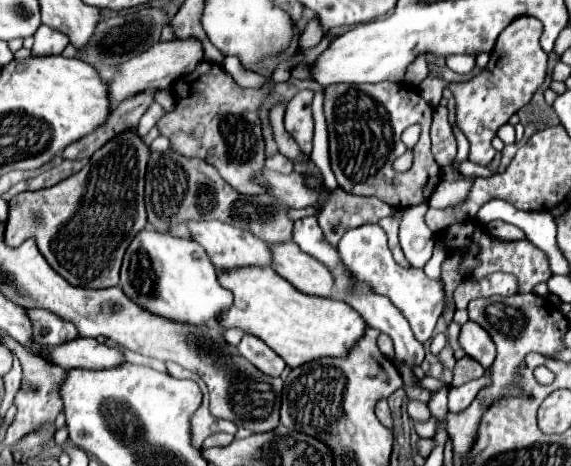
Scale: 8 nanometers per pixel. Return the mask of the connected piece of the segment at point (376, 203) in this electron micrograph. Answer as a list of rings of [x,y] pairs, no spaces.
[[[311,172],[305,174],[305,184],[317,192],[319,196],[319,212],[317,212],[317,220],[319,220],[319,226],[325,234],[325,238],[331,242],[331,244],[337,244],[343,236],[343,232],[351,230],[351,228],[357,228],[357,226],[363,226],[363,224],[377,224],[381,218],[389,216],[395,212],[395,208],[391,208],[389,204],[385,204],[383,200],[379,198],[367,198],[367,196],[353,196],[349,192],[345,192],[343,188],[335,188],[335,190],[327,190],[323,186],[323,182],[313,176]]]

